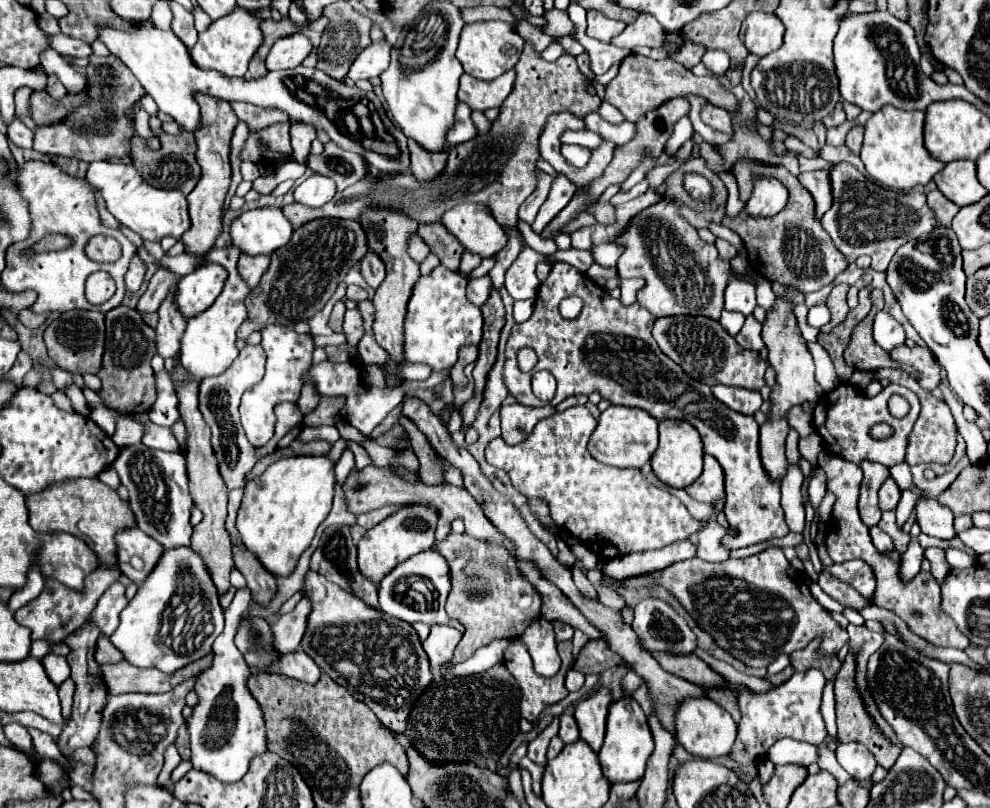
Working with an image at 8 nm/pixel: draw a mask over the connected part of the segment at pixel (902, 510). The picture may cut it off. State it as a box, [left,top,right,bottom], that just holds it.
[896,490,919,528]

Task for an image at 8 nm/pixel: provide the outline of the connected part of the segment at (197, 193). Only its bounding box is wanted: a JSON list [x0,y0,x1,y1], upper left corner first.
[181,94,237,254]

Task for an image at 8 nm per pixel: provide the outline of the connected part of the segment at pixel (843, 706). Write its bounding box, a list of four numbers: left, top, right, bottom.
[835,652,901,768]

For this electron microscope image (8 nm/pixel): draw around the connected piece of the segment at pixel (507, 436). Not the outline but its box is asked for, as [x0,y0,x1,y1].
[501,404,555,444]

